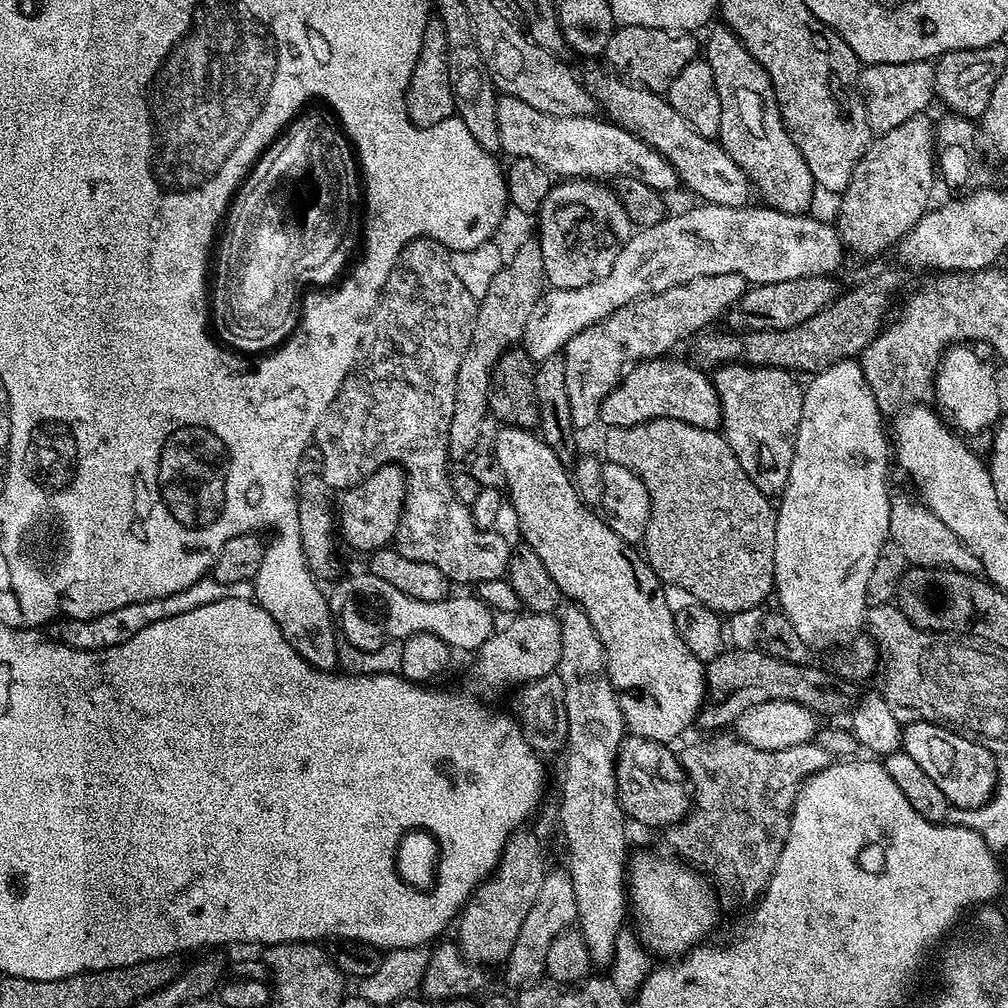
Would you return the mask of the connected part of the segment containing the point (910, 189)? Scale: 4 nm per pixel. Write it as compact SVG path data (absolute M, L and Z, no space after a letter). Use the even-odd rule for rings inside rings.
M921 114L914 118L906 118L902 126L894 126L894 130L881 132L869 144L864 157L858 162L846 190L839 197L840 217L834 220L841 241L848 244L856 252L864 256L874 256L890 244L895 245L907 236L924 213L929 211L928 199L932 196L932 187L938 184L938 165L936 163L936 130L933 121Z

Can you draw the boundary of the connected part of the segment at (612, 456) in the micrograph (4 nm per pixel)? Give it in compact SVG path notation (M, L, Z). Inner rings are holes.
M662 418L661 420L651 420L645 424L638 426L626 426L625 428L610 428L603 433L604 436L604 452L609 461L618 466L626 466L626 470L630 470L634 474L638 474L638 478L642 478L642 482L646 486L646 490L650 494L650 502L652 509L650 510L650 522L646 526L646 534L642 541L642 552L655 572L656 577L665 585L673 584L676 588L681 588L684 592L689 592L691 599L697 604L705 604L710 610L721 614L735 614L737 612L752 612L761 607L767 596L771 597L774 592L774 534L776 533L776 508L773 501L765 496L762 490L758 490L758 486L754 486L754 482L750 482L750 478L746 474L746 470L742 470L742 466L738 462L738 458L734 458L734 450L730 450L727 440L719 431L711 428L699 428L698 426L690 426L681 420L672 420L671 418Z

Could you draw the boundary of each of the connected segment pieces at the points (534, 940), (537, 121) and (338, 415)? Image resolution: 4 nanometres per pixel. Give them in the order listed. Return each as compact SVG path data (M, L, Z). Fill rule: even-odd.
M564 870L549 871L542 882L542 890L538 890L538 898L534 898L534 906L530 906L530 911L526 913L522 930L518 930L518 939L502 965L505 978L515 986L527 986L539 981L545 975L544 963L550 942L554 942L558 933L576 923L576 899L571 876Z
M501 95L496 101L498 110L498 138L499 151L505 152L508 158L534 158L556 178L615 178L629 176L646 182L655 192L669 194L677 187L681 187L680 175L674 166L658 150L654 150L645 140L639 140L633 132L627 132L619 124L601 118L596 120L595 115L590 116L551 116L542 110L534 110L522 98Z
M421 238L410 241L402 250L394 270L390 270L390 278L386 278L386 286L380 291L380 297L376 299L376 305L372 307L372 312L368 316L360 343L360 354L356 358L356 365L353 366L348 377L342 382L342 386L338 390L334 402L330 402L326 414L322 414L314 437L318 450L322 450L322 470L319 475L324 477L324 481L328 483L329 489L332 490L353 488L359 480L374 474L374 470L378 470L382 465L393 462L399 464L406 473L407 484L404 494L404 512L400 515L394 537L396 551L401 552L406 558L414 558L414 562L430 562L430 566L438 566L438 570L442 570L442 574L446 574L449 581L456 583L457 580L458 583L469 584L469 586L475 586L484 580L501 579L507 573L508 563L513 554L513 549L508 548L507 538L499 536L498 531L481 530L476 527L472 518L471 507L458 502L458 498L452 489L450 471L448 472L448 464L450 465L448 439L450 438L450 418L454 418L454 390L456 389L458 368L466 354L467 347L470 346L470 338L476 321L477 303L478 301L470 294L470 290L466 290L466 286L462 286L462 282L458 282L457 276L454 275L454 266L450 266L449 249L443 248L436 240Z

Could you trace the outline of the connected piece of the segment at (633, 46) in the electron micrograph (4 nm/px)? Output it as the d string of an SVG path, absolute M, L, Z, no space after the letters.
M620 26L613 31L612 37L609 38L608 44L604 47L602 56L603 59L608 59L606 61L607 67L615 70L621 77L639 84L641 88L648 88L651 92L663 93L670 86L670 82L674 78L678 78L678 74L682 74L686 65L697 59L702 44L701 41L696 41L696 38L690 32L674 33L646 26Z

